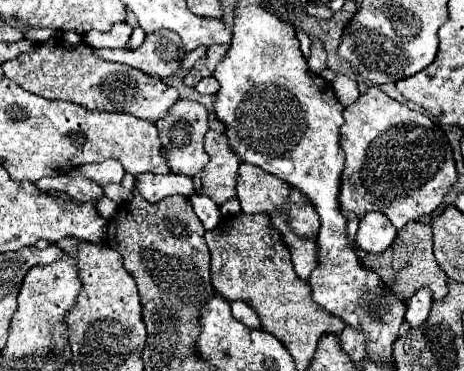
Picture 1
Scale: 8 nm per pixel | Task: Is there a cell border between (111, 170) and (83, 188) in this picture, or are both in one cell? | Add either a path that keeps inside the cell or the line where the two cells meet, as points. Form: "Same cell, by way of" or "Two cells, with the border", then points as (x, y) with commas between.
Two cells, with the border (78, 169), (79, 174), (81, 174), (81, 176), (87, 177), (88, 179), (94, 181), (94, 183), (100, 185), (100, 187), (103, 187)

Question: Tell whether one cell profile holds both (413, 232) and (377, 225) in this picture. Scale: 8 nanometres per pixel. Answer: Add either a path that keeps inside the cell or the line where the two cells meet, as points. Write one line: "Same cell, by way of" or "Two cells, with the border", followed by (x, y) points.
Two cells, with the border (358, 251), (361, 251), (363, 253), (385, 253), (392, 246), (392, 243), (394, 243), (397, 235), (397, 230)

